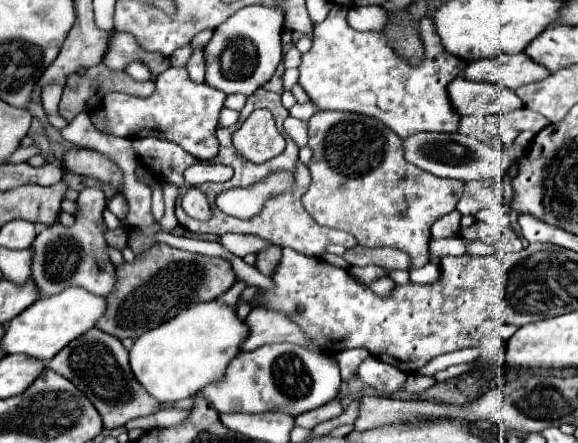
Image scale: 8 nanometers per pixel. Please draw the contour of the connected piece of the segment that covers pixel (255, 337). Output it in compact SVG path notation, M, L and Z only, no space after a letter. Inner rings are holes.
M254 307L246 317L246 327L250 335L242 341L240 351L254 351L266 343L282 343L282 341L296 343L312 351L320 351L316 345L310 345L306 337L302 337L302 331L294 323L290 323L290 319L270 309Z

